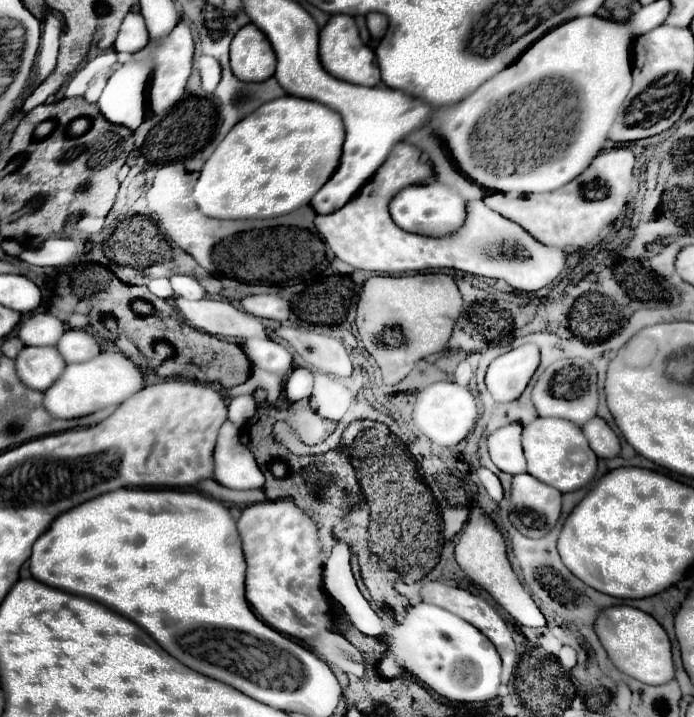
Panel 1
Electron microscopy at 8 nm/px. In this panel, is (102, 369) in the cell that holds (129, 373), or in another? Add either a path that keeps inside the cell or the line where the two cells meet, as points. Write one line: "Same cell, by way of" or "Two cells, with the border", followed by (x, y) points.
Same cell, by way of (116, 372)

